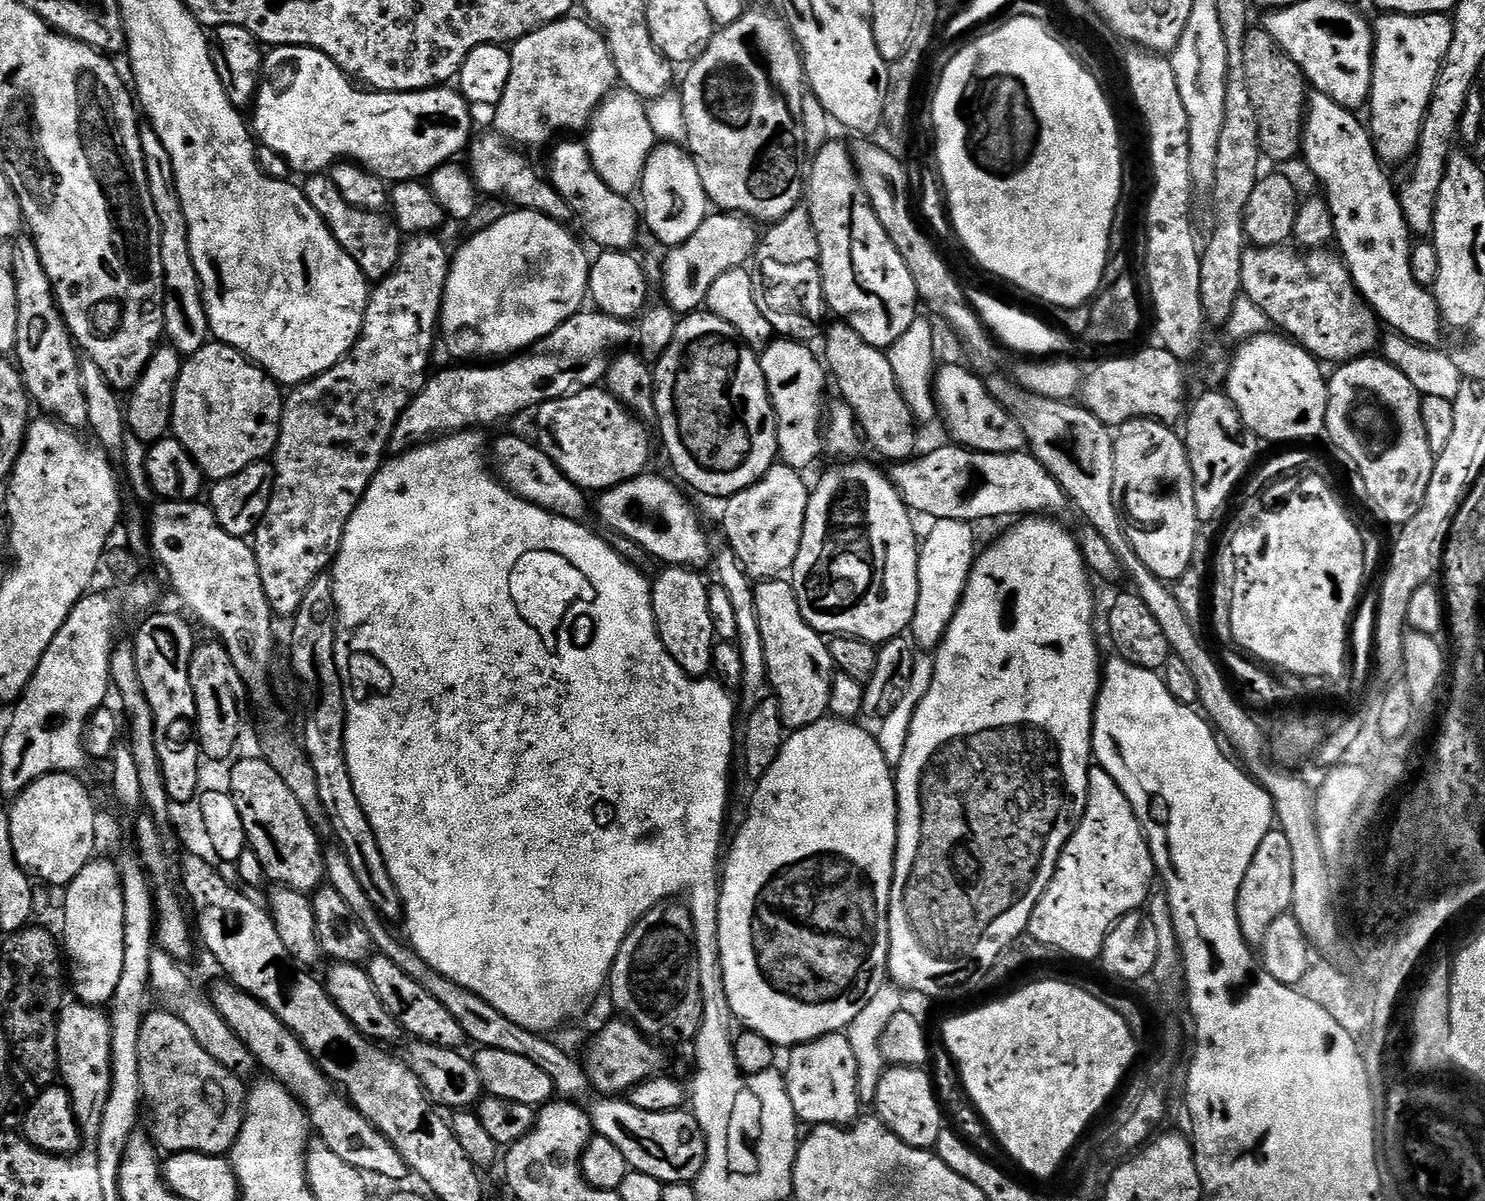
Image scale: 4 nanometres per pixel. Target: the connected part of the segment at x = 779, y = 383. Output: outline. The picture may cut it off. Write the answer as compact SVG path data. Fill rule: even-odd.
M776 338L759 353L768 397L772 399L772 409L776 411L776 441L780 447L778 456L786 466L797 470L805 470L804 468L810 467L819 456L822 456L822 405L825 403L824 387L827 384L829 387L830 384L821 357L817 353L815 356L808 348L811 347L799 340Z

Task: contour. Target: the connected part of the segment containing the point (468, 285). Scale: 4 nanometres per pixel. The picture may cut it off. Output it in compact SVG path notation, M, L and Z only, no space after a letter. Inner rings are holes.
M508 210L494 226L490 226L481 232L473 232L467 238L468 241L461 246L450 260L448 269L448 281L444 287L444 301L440 303L440 318L438 321L439 331L442 333L442 344L448 347L448 352L456 362L488 362L493 358L511 358L536 344L542 338L546 338L562 322L566 322L585 307L589 299L588 291L588 269L590 267L590 256L584 253L584 248L567 232L568 228L563 223L552 220L550 217L542 215L540 212L527 210Z

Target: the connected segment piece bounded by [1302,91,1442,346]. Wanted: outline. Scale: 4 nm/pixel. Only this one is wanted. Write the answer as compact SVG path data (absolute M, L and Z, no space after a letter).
M1313 91L1306 105L1302 160L1308 163L1308 168L1316 175L1317 182L1324 187L1322 195L1330 206L1334 222L1335 247L1348 265L1352 281L1364 301L1387 327L1388 324L1392 327L1389 329L1393 333L1413 340L1416 344L1439 345L1440 328L1442 329L1440 307L1436 304L1435 295L1429 289L1423 288L1410 270L1414 236L1404 217L1397 185L1392 185L1391 178L1384 173L1386 168L1377 155L1371 131L1356 116L1359 115L1353 109L1338 106L1334 98L1326 98L1326 94Z

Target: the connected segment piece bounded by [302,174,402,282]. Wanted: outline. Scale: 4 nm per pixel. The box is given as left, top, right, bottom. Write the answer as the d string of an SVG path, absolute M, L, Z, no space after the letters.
M312 174L303 181L304 197L318 210L318 214L326 222L326 226L334 234L334 238L358 262L362 274L370 282L379 282L396 270L400 260L402 233L387 215L379 212L367 212L361 208L350 206L342 194L334 186L331 175Z

